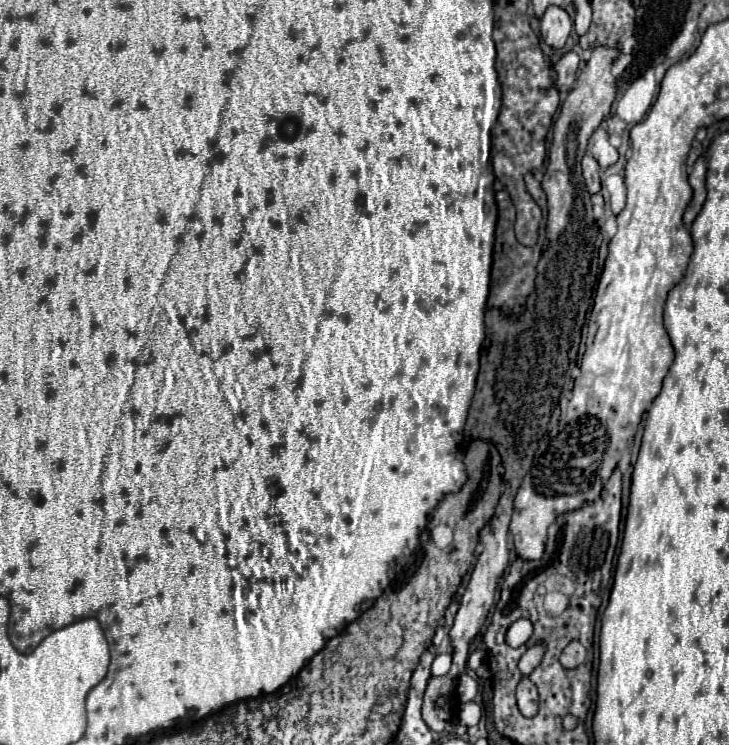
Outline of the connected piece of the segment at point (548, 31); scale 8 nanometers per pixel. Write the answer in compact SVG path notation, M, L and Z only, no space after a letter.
M550 6L540 18L540 30L546 44L554 48L562 48L572 30L572 16L560 6Z

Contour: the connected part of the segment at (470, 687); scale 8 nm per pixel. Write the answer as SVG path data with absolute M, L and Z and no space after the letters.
M463 674L459 678L456 693L460 703L467 703L473 701L478 692L478 683L476 679L470 677L468 674Z

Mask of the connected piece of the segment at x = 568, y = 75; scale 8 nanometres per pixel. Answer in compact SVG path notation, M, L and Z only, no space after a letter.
M574 50L566 52L566 54L562 56L562 60L556 62L554 70L556 70L556 74L558 74L558 78L556 78L556 88L558 88L558 90L570 90L570 88L572 88L572 84L576 82L578 64L580 64L580 56L578 56Z

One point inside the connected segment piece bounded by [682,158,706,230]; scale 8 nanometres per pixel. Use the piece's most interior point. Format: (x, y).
(697, 179)

